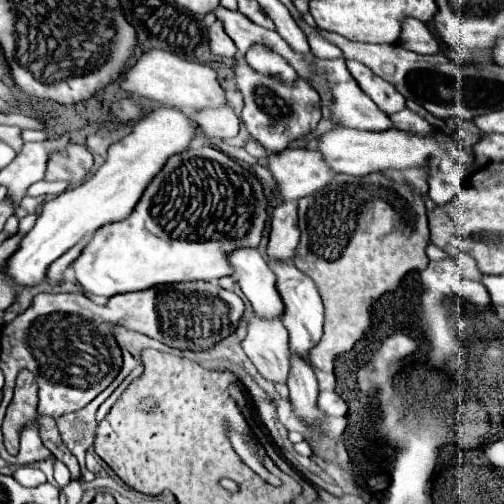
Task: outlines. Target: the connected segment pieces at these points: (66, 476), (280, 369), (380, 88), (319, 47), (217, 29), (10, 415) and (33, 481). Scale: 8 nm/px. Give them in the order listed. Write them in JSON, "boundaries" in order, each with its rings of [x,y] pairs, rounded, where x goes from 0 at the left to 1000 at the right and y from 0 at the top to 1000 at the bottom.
{"boundaries":[[[[115,913],[107,921],[107,946],[119,968],[129,966],[141,954],[141,940],[135,929]]],[[[508,625],[492,637],[492,665],[480,688],[528,756],[544,764],[567,760],[575,740],[575,688],[571,657],[556,633],[528,637]]],[[[687,119],[694,149],[706,157],[714,177],[750,208],[754,220],[778,228],[806,212],[806,196],[762,157],[746,153],[726,129],[706,119]]],[[[587,38],[587,46],[599,54],[599,62],[607,65],[611,73],[611,85],[615,85],[615,97],[627,113],[635,117],[675,117],[679,113],[679,101],[671,101],[671,93],[663,93],[659,85],[647,85],[647,77],[639,77],[631,69],[627,58],[619,58],[615,50],[607,50],[601,38]]],[[[429,42],[417,54],[417,97],[425,101],[425,109],[440,109],[440,113],[464,113],[464,105],[472,101],[437,42]]],[[[40,736],[32,772],[28,772],[28,792],[16,804],[8,839],[4,839],[4,859],[8,859],[8,887],[22,903],[32,903],[38,895],[40,851],[52,839],[63,839],[71,823],[71,804],[75,804],[75,760],[71,748],[60,736]]],[[[63,923],[36,927],[36,935],[32,935],[28,942],[32,942],[32,946],[40,950],[40,958],[44,958],[44,962],[52,962],[52,966],[71,966],[71,962],[91,958],[91,942],[87,942],[79,931],[63,927]]]]}

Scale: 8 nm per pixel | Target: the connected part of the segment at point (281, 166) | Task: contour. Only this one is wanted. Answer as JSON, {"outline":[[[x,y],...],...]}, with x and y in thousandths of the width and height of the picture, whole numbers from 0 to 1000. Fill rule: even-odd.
{"outline":[[[567,296],[532,312],[536,339],[552,359],[556,391],[587,399],[623,379],[647,371],[663,355],[663,339],[651,331],[635,300],[615,296]]]}

